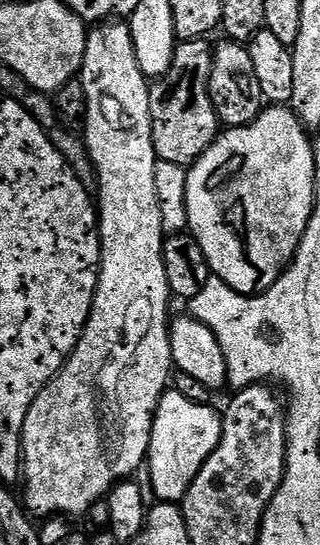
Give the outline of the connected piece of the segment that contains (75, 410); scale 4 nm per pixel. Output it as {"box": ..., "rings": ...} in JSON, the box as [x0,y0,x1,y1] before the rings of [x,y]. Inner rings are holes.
{"box":[22,23,174,519],"rings":[[[98,23],[93,26],[86,34],[86,50],[84,51],[84,63],[82,64],[82,72],[80,74],[80,80],[82,86],[84,87],[84,95],[88,99],[88,111],[86,112],[86,123],[84,126],[84,140],[86,146],[88,147],[88,155],[92,159],[92,163],[96,169],[96,175],[98,176],[98,191],[96,194],[96,216],[98,218],[98,238],[102,241],[102,262],[98,265],[98,286],[94,292],[94,298],[92,299],[92,307],[90,308],[90,314],[86,320],[86,325],[82,328],[82,334],[80,339],[76,343],[76,347],[70,353],[70,358],[62,365],[62,370],[57,373],[51,381],[45,385],[40,391],[40,395],[36,395],[36,399],[32,403],[32,407],[28,411],[28,419],[24,419],[24,431],[22,432],[22,477],[24,482],[26,481],[26,497],[24,493],[24,504],[31,514],[37,515],[39,513],[39,518],[45,519],[47,517],[52,517],[55,515],[65,515],[67,518],[75,519],[81,515],[89,514],[92,503],[103,500],[115,485],[119,482],[125,482],[127,479],[133,478],[133,473],[137,471],[138,468],[143,468],[144,462],[147,460],[148,454],[150,452],[150,436],[152,435],[152,423],[154,422],[154,412],[156,407],[160,403],[163,393],[166,392],[168,386],[172,381],[172,370],[174,369],[174,360],[172,359],[172,347],[170,346],[170,322],[172,320],[172,313],[169,313],[170,301],[172,302],[172,294],[170,288],[168,287],[168,275],[164,271],[164,259],[162,258],[162,242],[164,240],[164,234],[162,232],[162,220],[160,219],[160,203],[156,200],[156,163],[159,161],[156,151],[154,150],[154,144],[152,143],[152,119],[150,118],[150,85],[148,84],[148,79],[140,71],[140,63],[136,63],[136,51],[132,47],[132,35],[130,34],[130,26],[126,23]]]}

